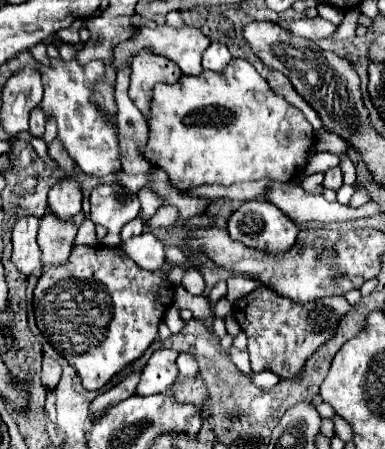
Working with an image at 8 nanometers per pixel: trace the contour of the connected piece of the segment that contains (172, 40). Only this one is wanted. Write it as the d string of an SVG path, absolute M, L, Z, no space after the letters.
M160 24L160 26L156 26L156 28L142 28L142 32L138 32L138 34L134 34L132 38L128 38L126 42L122 42L122 44L118 44L116 48L114 48L114 52L112 52L112 66L114 66L114 70L118 72L120 68L126 68L128 64L130 64L130 60L140 52L140 50L144 50L144 48L148 48L148 50L152 50L154 54L158 54L158 56L164 56L164 58L168 58L168 60L172 60L172 62L176 62L178 66L180 66L180 70L182 70L182 74L200 74L202 72L202 64L200 64L200 60L202 60L202 54L204 54L204 50L210 46L210 40L198 30L198 28L194 28L194 26L190 26L190 24L184 24L182 28L174 28L174 26L168 26L168 24Z

